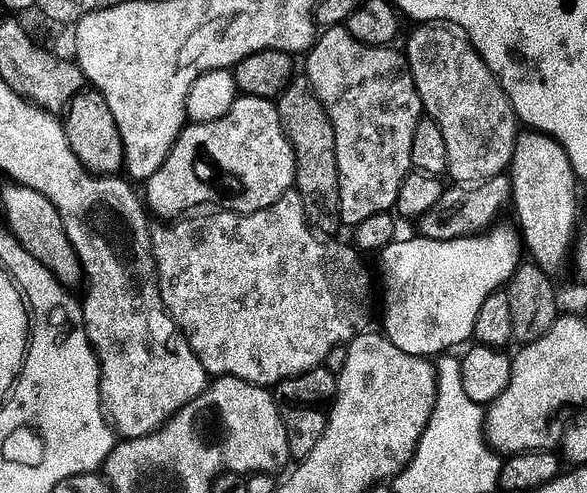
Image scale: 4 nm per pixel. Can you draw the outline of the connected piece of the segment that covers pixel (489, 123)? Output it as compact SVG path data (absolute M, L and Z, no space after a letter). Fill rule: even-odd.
M420 25L416 28L418 29L412 32L405 46L405 53L425 112L436 122L439 130L443 130L443 139L447 142L448 179L451 178L453 184L468 186L481 184L485 179L506 175L513 162L519 124L513 109L509 107L507 94L497 81L496 74L490 70L484 58L473 49L469 37L460 31L438 25ZM457 108L485 108L485 112L481 112L481 116L477 116L477 112L469 116L469 112L457 112Z

